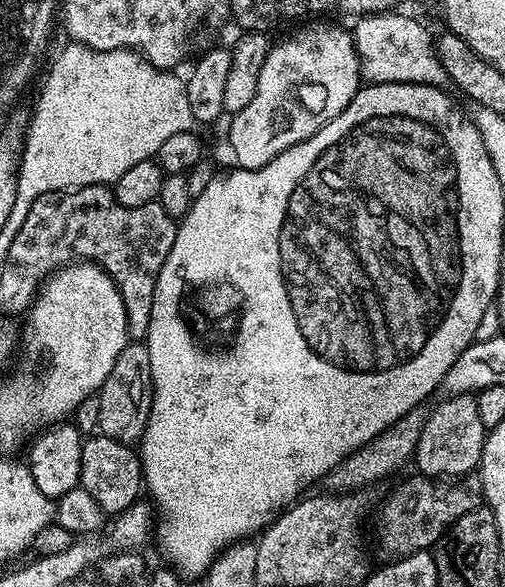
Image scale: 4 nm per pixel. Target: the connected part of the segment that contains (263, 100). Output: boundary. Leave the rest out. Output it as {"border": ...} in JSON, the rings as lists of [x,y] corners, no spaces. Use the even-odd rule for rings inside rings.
{"border":[[[318,23],[315,27],[310,27],[307,31],[298,31],[291,39],[286,39],[283,43],[275,42],[270,48],[268,57],[264,61],[264,69],[260,69],[260,81],[256,87],[256,97],[252,97],[252,101],[248,101],[248,105],[244,105],[244,109],[233,112],[230,123],[230,147],[234,150],[234,159],[239,168],[243,171],[255,171],[264,165],[268,165],[270,161],[275,159],[280,153],[284,153],[288,149],[292,149],[297,143],[302,143],[308,137],[312,137],[324,126],[328,121],[332,121],[346,106],[352,101],[352,97],[360,89],[363,82],[362,70],[360,69],[360,60],[358,59],[358,51],[354,47],[354,36],[349,30],[346,31],[342,27],[337,27],[334,23]]]}

